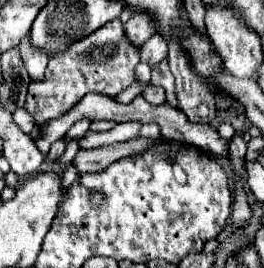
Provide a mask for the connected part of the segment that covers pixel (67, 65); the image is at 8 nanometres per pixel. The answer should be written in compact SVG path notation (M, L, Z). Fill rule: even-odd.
M114 19L88 35L86 39L80 39L72 43L66 53L50 57L46 75L42 83L30 83L30 91L26 97L26 109L34 115L36 123L42 125L50 119L56 119L64 115L78 99L82 99L86 93L104 93L110 97L116 97L120 91L124 91L136 77L134 67L140 61L140 47L132 45L126 39L126 31L120 19Z

